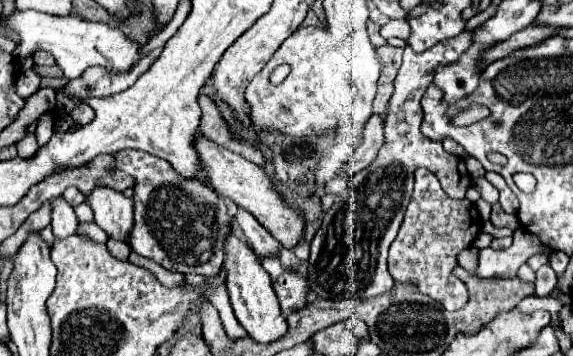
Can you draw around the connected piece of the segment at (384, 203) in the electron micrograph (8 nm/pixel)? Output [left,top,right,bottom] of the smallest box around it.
[308,32,472,300]

